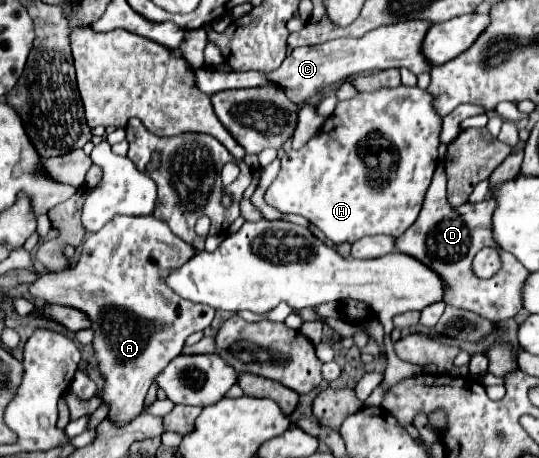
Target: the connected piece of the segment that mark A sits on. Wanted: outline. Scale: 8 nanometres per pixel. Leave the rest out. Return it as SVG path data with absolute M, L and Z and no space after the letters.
M115 215L103 229L99 229L97 233L91 233L85 239L81 257L75 267L67 267L55 273L51 271L29 287L31 295L37 299L81 309L89 317L91 329L95 333L93 351L97 357L97 369L105 381L103 389L97 391L97 397L101 399L101 403L109 405L107 419L115 427L125 427L127 423L131 423L135 417L141 415L143 401L153 377L161 373L161 369L165 369L165 365L183 351L185 339L191 333L207 329L213 321L215 311L209 309L209 305L187 301L179 297L173 289L169 289L165 283L167 275L173 269L179 269L181 265L185 265L195 253L197 251L193 245L181 241L169 229L169 225L165 225L165 221L159 221L153 215L145 215L145 217Z

